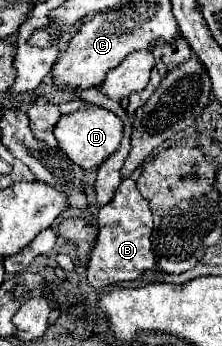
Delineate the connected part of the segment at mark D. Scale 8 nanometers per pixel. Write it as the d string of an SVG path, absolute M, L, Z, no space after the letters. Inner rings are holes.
M88 105L86 109L74 111L70 115L62 115L54 127L54 137L58 139L58 147L82 169L98 169L112 153L118 151L122 141L122 121L112 111L96 105Z

